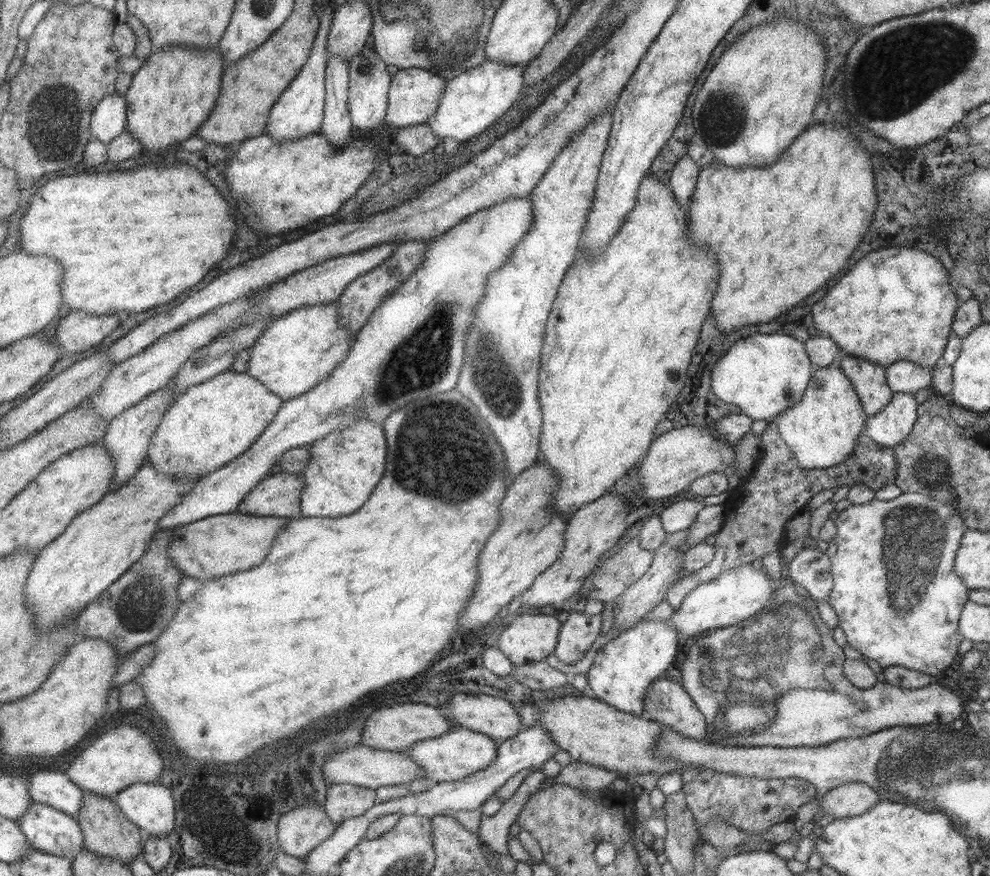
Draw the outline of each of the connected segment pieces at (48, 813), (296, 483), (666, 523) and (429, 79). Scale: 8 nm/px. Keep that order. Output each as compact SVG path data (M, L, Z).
M34 802L18 822L28 842L49 854L74 860L85 847L80 822L53 806Z
M280 471L261 481L240 503L239 512L257 516L299 519L306 478Z
M679 498L679 500L664 508L658 517L666 534L673 534L692 526L697 518L697 512L703 508L702 500L698 498Z
M419 67L401 69L394 76L394 82L392 82L390 88L390 108L386 118L387 124L400 129L416 124L427 124L438 110L440 98L443 97L444 88L446 88L446 81L442 76L427 69Z

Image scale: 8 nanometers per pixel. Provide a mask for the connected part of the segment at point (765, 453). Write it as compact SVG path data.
M774 420L769 421L760 434L761 459L755 463L750 475L742 481L741 501L724 515L721 528L715 533L713 560L703 568L683 575L668 591L666 600L677 610L683 599L697 585L709 582L724 572L736 570L742 564L749 564L755 558L772 554L787 544L785 524L801 512L811 495L822 490L835 490L839 486L849 486L862 482L871 490L879 490L894 482L897 464L892 448L873 442L864 432L855 439L853 450L843 462L825 469L803 470L799 468L794 454L780 437Z

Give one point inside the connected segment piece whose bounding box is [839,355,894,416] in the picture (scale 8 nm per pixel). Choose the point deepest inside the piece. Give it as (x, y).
(868, 378)

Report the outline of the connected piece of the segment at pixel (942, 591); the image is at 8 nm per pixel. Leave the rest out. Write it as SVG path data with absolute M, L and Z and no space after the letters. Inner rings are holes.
M912 492L901 493L888 501L873 498L840 510L834 525L835 536L828 540L825 552L833 579L826 601L836 612L838 627L843 630L846 643L883 669L903 666L932 678L950 672L958 655L959 642L963 640L958 631L959 615L968 601L968 588L954 569L955 553L965 529L955 500L946 503L925 493ZM903 584L907 588L907 602L903 602Z

